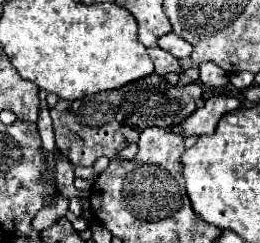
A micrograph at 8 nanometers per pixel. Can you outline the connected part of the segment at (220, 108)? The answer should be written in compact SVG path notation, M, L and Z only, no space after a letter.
M227 95L209 97L199 109L195 109L195 113L191 113L191 117L187 117L187 121L181 121L179 125L173 125L169 131L179 133L183 137L211 135L211 133L215 133L215 127L219 123L219 119L225 113L235 111L239 107L241 107L241 103L235 97L227 97Z

